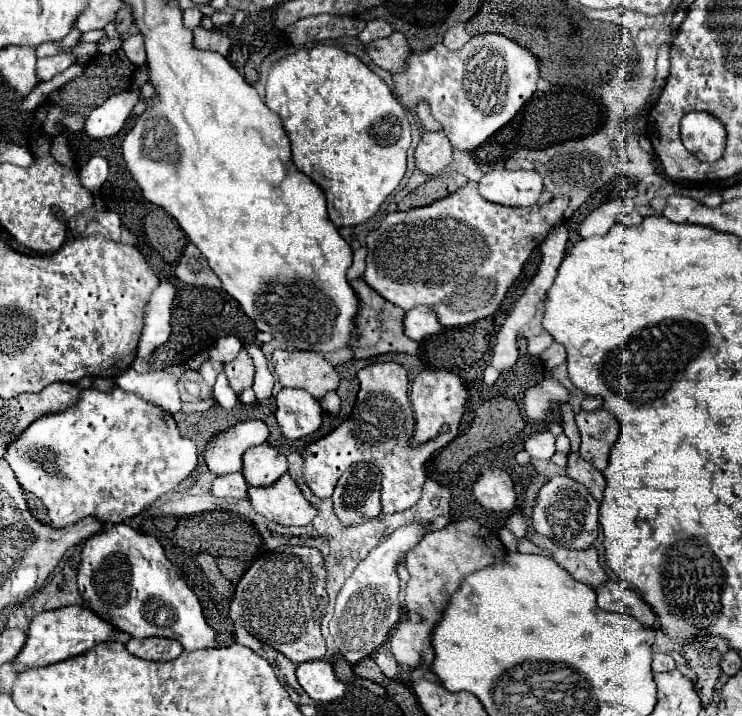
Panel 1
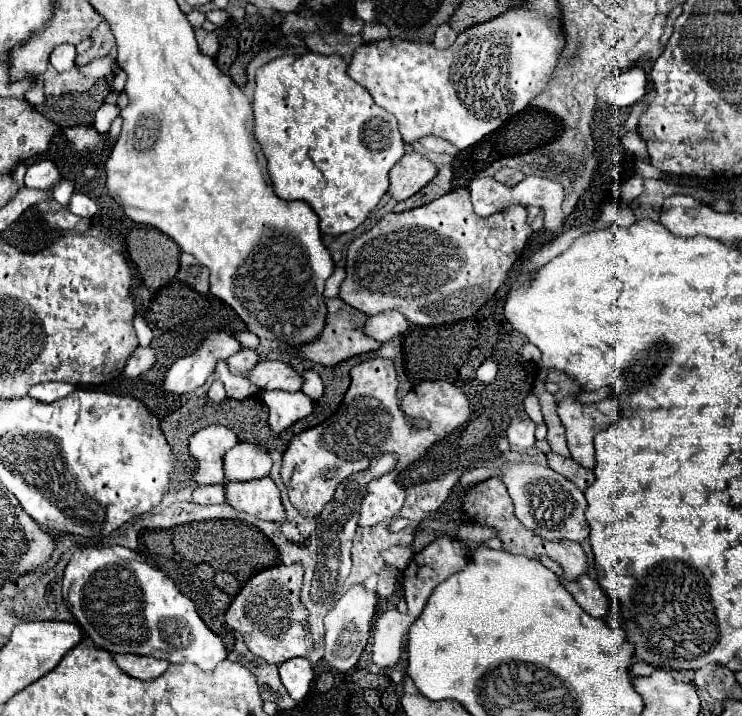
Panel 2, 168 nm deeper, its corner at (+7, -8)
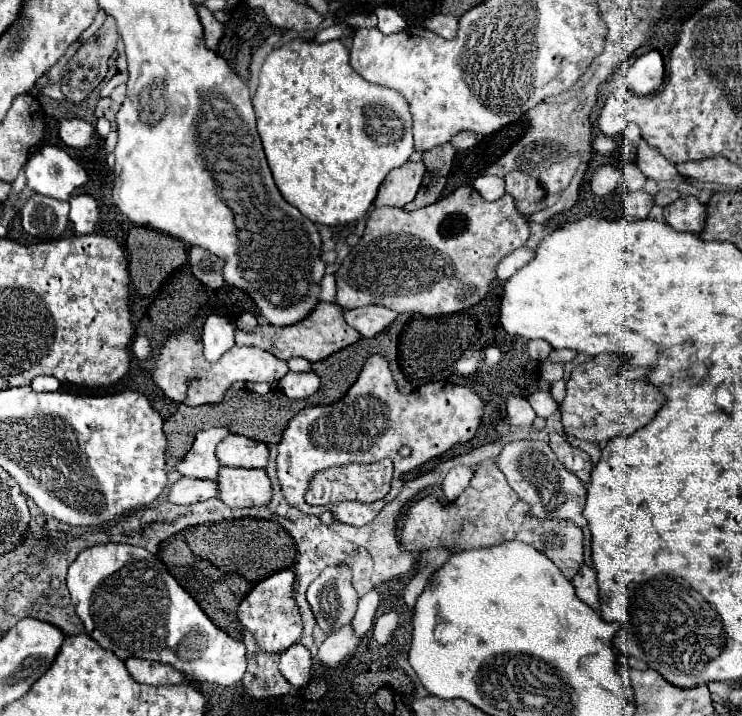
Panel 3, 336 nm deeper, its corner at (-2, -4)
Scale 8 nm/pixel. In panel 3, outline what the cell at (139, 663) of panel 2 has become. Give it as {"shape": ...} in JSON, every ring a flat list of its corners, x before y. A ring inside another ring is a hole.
{"shape":[[127,659,125,665,127,665,131,677,137,683,169,685,169,683,179,683,181,681,181,673,175,667,169,667,165,663,143,661,143,659]]}

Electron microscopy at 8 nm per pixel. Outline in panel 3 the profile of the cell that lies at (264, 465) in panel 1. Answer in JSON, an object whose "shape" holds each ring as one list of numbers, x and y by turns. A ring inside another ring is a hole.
{"shape":[[229,435,219,443,217,459,227,467,265,469,269,463,269,449,265,443,247,439,243,435]]}

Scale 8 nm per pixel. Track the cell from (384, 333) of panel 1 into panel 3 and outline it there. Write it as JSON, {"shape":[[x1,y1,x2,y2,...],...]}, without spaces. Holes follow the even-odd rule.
{"shape":[[319,303,313,313,303,319,301,323,289,325,289,327,275,327,275,325,261,325,257,327,253,333,241,331,237,329,235,333,237,345,249,345,249,347,259,347,263,351,273,353,279,359,291,359,291,357,305,357,311,363,321,361,331,357,333,353,355,345,361,335,357,335,357,331,353,331,353,327,349,327,343,319,343,309,337,307,337,303]]}

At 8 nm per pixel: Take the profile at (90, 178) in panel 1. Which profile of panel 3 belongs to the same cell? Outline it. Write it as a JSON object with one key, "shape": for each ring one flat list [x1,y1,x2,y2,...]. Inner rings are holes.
{"shape":[[45,145,33,153,27,161,25,175,29,189,61,201,67,201,87,181,81,164,55,145]]}

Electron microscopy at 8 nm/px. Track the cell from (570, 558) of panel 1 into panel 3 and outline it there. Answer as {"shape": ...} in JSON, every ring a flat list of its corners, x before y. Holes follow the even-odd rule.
{"shape":[[493,459,481,463,469,487,451,505,441,507,437,499,425,497,421,501,409,503,409,507,403,511,403,547,407,551,421,551,437,545,477,549,501,545,507,541,523,541,533,545,537,551,553,559,553,563,569,581,583,565,583,531,569,521,541,521,529,515,529,505,525,505,507,485]]}

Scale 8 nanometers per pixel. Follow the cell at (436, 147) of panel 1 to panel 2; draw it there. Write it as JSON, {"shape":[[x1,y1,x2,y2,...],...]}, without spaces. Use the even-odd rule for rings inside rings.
{"shape":[[406,153,390,169,388,193,396,201,404,201,418,193,436,175,436,165,418,153]]}

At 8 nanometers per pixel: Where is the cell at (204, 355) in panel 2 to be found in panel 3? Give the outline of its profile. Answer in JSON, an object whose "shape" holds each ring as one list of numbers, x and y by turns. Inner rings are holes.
{"shape":[[209,315,203,325,203,353,209,363,221,359,235,345,235,323,221,315]]}

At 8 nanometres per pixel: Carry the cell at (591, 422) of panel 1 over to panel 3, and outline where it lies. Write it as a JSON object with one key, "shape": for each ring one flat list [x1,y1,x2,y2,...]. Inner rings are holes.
{"shape":[[599,355,597,359,589,359,573,369,567,381,567,395,559,407,565,433,603,447,609,439,631,435,655,417,663,403,661,395,655,391,655,387,645,385,643,379,621,379,619,371,623,367,625,357,621,359,613,355]]}

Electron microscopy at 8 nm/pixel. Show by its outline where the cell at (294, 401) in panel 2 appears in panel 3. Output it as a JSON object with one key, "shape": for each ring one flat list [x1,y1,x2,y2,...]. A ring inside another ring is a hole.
{"shape":[[287,373,279,381,279,389,291,399,307,399,319,389,319,377,315,373]]}

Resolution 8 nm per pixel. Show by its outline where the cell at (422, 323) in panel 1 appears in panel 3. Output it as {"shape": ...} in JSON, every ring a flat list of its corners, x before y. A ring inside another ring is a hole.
{"shape":[[367,305,367,307,357,307,351,311,345,311,345,321,357,329,363,337,375,337,379,335,385,327,389,327,397,319,397,311,391,311,381,305]]}

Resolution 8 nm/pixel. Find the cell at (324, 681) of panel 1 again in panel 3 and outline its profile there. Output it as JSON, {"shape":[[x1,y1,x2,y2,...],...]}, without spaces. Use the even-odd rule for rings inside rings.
{"shape":[[301,643,289,647,287,651,281,653,281,663,279,663,281,675,297,689,305,687,311,679,311,653,305,649]]}

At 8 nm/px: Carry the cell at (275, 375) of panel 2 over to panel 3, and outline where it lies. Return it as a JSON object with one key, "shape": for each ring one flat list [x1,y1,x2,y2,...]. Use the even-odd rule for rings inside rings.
{"shape":[[179,333,165,341,165,345,159,349,159,353,153,355,153,381,165,391,169,399,175,403,185,405,205,405,205,403,217,403,223,399,225,391,235,381,265,381,273,383,283,379,289,373,289,365,283,359,277,359,275,355,261,351,257,347,231,347,219,363,207,363,203,357,203,343,195,339,191,333]]}

